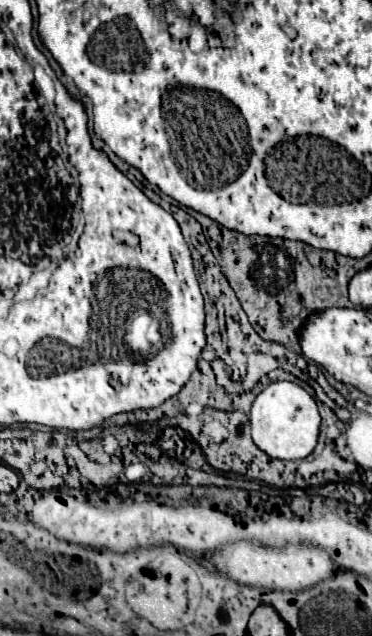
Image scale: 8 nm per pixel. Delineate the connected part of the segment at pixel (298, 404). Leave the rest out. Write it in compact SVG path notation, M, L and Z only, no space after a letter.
M273 381L269 383L253 401L249 411L251 433L255 445L273 459L303 459L315 445L319 435L319 411L315 399L297 383L291 381Z

